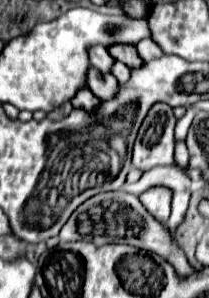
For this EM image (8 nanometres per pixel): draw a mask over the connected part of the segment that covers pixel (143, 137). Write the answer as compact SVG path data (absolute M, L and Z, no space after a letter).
M155 103L149 109L133 147L133 165L137 169L147 171L155 165L173 165L175 123L171 105Z

